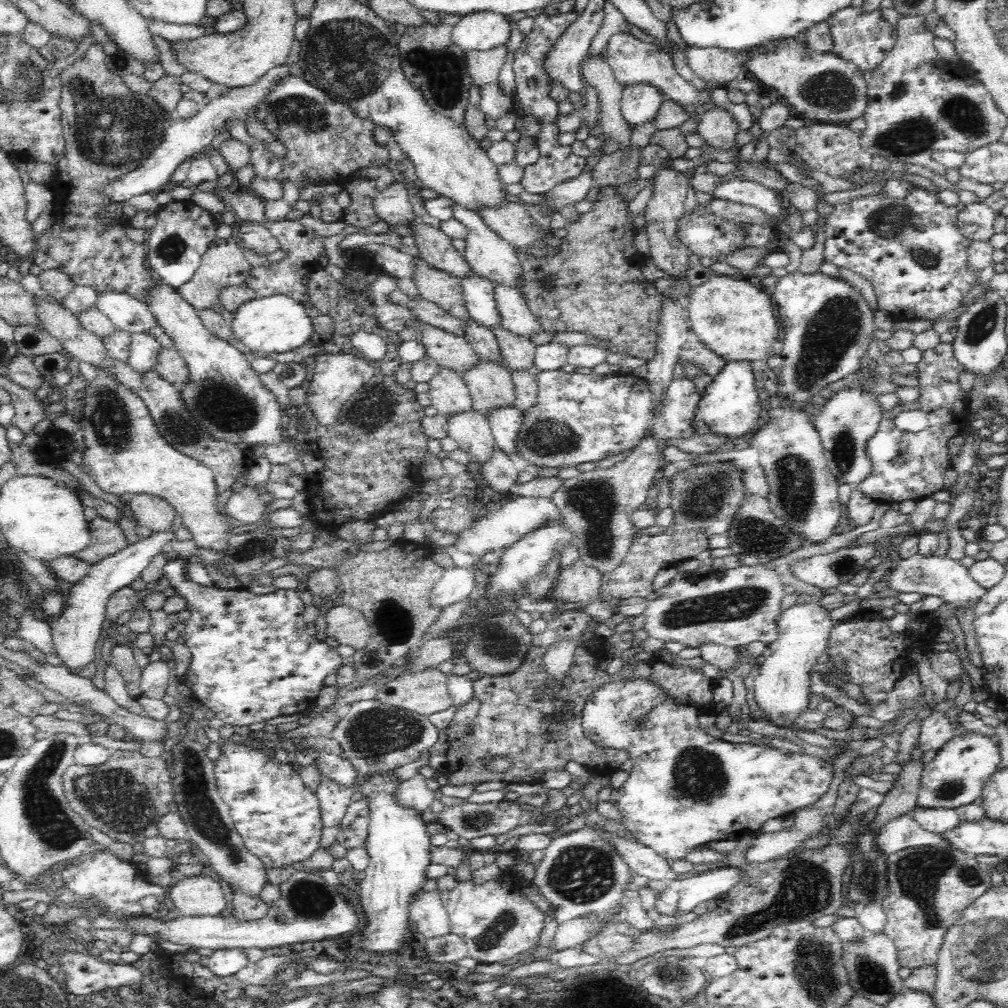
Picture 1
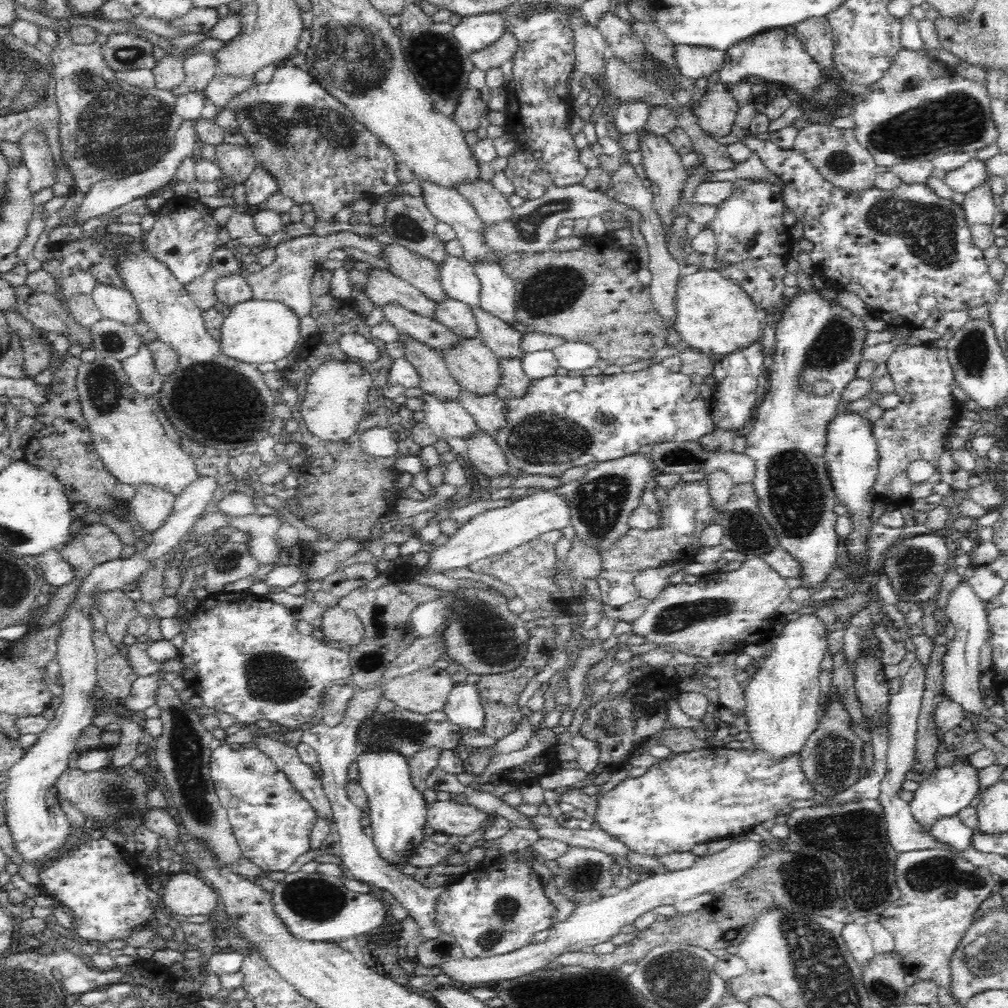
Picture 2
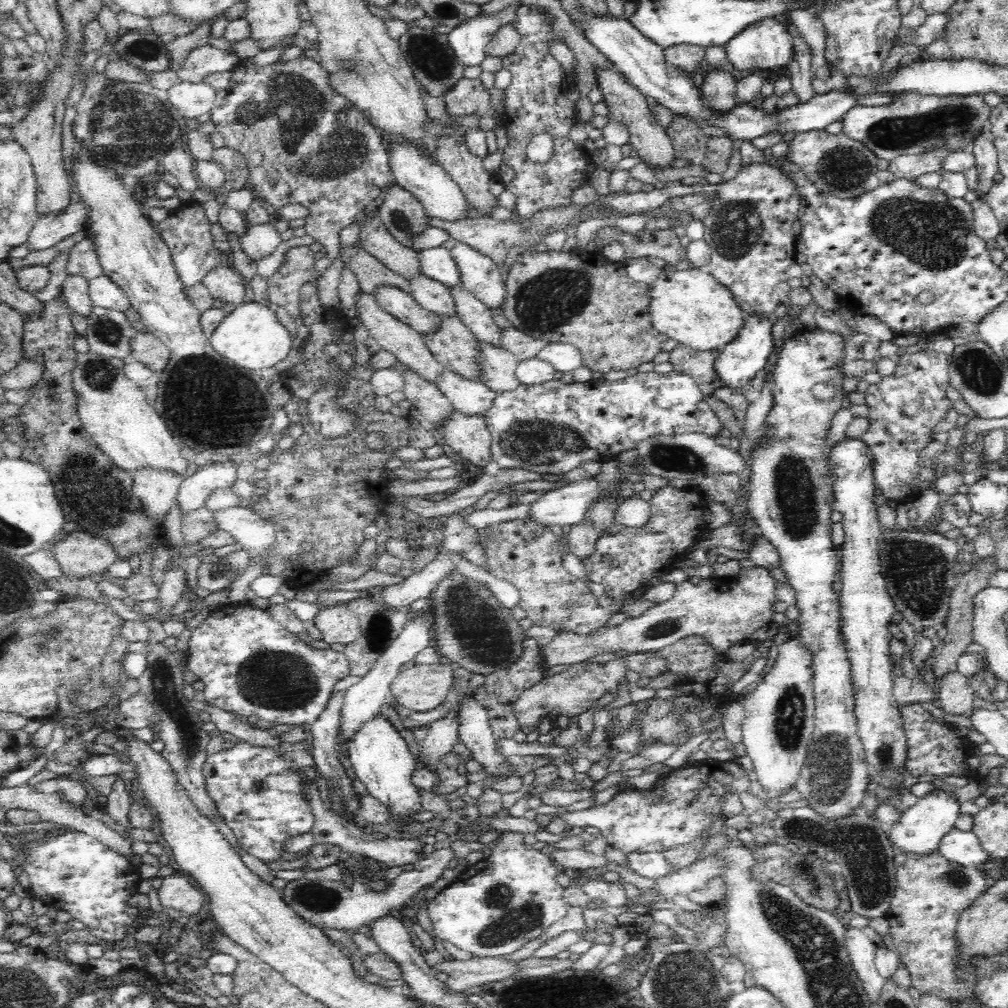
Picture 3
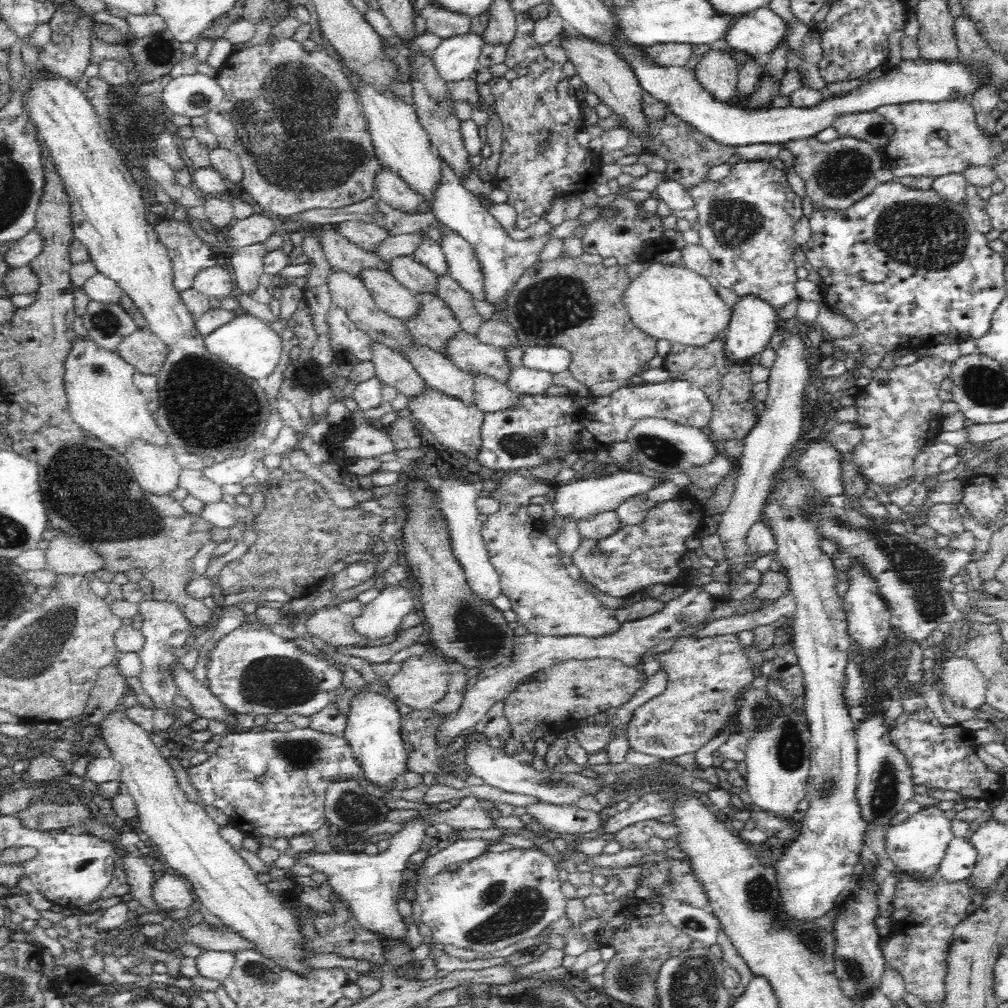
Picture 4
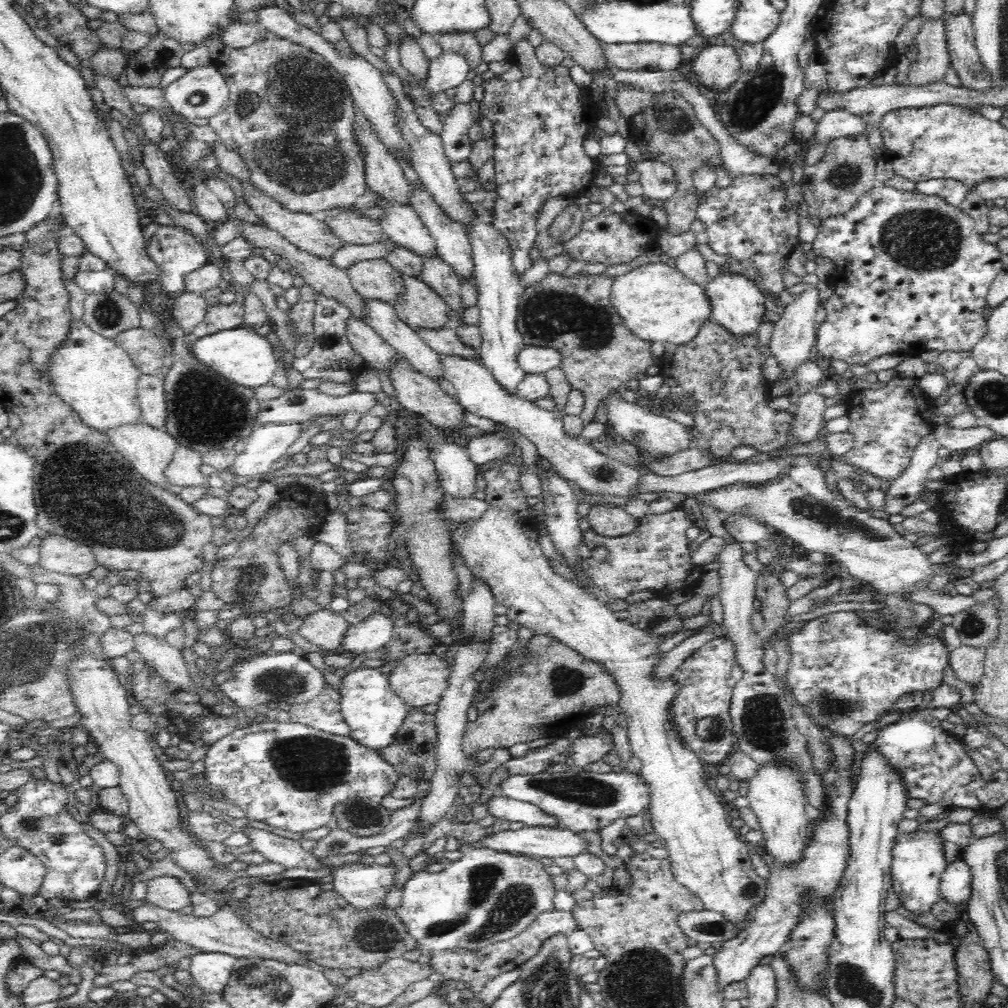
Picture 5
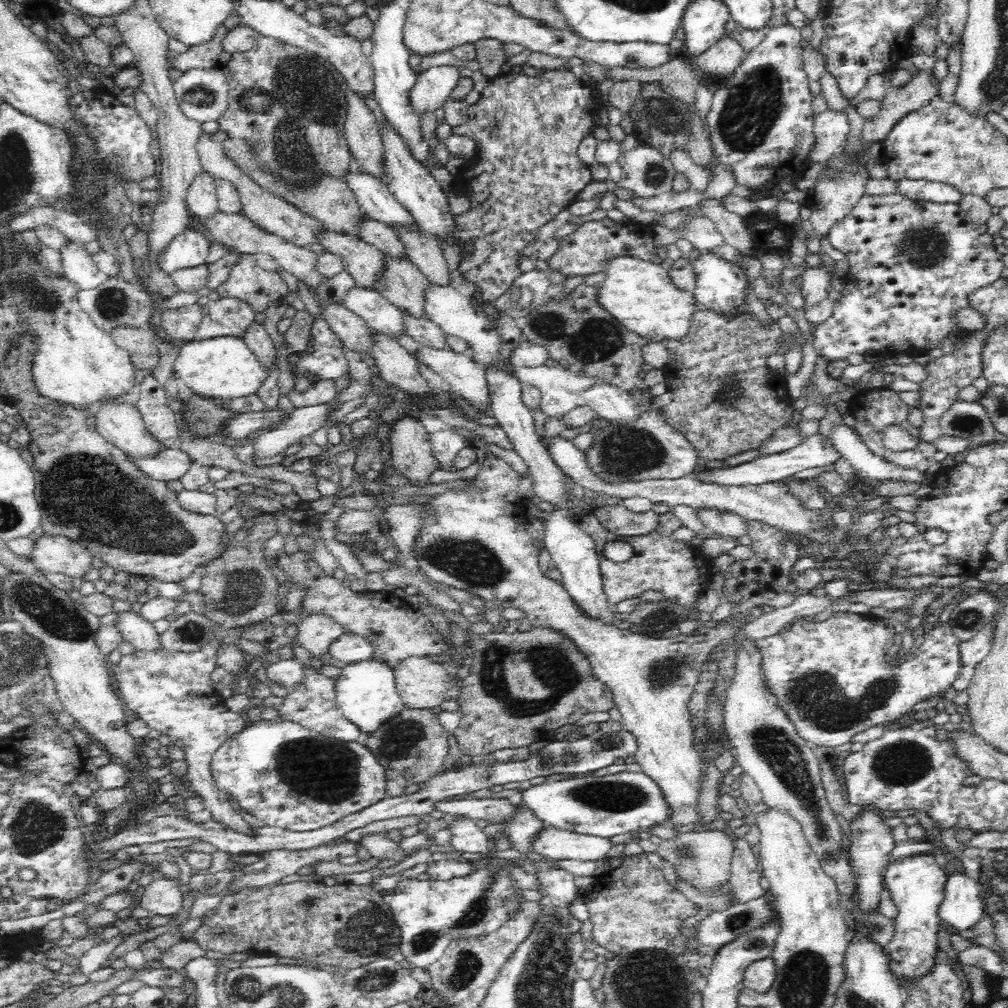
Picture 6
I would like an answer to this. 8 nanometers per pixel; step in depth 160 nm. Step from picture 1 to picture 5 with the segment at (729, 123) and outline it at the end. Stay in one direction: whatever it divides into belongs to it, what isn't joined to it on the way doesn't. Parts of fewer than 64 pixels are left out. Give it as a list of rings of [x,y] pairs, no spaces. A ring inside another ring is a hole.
[[[723,42],[703,46],[692,59],[692,72],[698,82],[719,93],[736,82],[741,68],[738,50]]]

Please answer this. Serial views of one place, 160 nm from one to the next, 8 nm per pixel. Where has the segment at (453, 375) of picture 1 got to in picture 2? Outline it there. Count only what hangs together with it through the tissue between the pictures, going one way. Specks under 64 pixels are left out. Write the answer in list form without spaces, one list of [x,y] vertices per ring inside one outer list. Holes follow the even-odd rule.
[[[404,333],[398,334],[396,340],[404,346],[403,357],[416,369],[420,388],[435,397],[454,401],[461,387],[448,370],[442,352]]]

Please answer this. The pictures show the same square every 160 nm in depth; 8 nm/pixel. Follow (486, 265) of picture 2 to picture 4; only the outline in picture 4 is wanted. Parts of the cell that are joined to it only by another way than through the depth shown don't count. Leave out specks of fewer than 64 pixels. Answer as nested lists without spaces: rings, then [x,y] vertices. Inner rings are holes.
[[[441,230],[440,247],[448,264],[448,274],[476,300],[483,300],[483,274],[472,246],[456,232]]]

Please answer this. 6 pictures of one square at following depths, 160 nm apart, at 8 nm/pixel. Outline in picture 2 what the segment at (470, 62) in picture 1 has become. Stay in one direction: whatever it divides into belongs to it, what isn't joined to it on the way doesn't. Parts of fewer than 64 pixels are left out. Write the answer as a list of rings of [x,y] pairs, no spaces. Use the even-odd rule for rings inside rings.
[[[505,30],[504,34],[474,54],[469,54],[473,66],[481,70],[488,70],[495,66],[501,66],[504,62],[512,60],[512,56],[518,48],[518,39],[514,33]]]

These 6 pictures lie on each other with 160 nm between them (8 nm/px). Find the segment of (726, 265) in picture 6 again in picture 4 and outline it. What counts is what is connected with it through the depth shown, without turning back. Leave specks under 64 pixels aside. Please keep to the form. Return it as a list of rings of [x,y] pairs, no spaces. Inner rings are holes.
[[[740,295],[732,306],[728,328],[724,330],[725,349],[730,360],[744,360],[759,353],[768,343],[776,340],[778,331],[777,310],[759,296]]]

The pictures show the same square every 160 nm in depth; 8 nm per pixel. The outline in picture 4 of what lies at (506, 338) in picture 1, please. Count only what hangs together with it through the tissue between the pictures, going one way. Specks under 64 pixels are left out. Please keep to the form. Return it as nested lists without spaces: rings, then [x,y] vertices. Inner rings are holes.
[[[450,274],[437,275],[437,295],[450,307],[460,329],[474,335],[484,320],[473,305],[473,296],[460,286]]]

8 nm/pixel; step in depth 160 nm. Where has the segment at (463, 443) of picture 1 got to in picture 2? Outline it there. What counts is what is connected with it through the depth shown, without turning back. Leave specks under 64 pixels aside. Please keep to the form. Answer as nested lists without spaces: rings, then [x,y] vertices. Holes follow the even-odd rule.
[[[422,392],[420,396],[424,412],[424,422],[434,431],[440,439],[462,438],[470,433],[475,433],[477,424],[472,417],[456,400],[435,397],[432,394]]]

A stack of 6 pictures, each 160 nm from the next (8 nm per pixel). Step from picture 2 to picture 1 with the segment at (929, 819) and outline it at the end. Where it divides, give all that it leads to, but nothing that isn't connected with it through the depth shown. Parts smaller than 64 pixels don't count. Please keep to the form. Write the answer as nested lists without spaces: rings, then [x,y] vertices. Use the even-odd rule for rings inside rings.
[[[968,732],[964,736],[954,736],[942,746],[934,759],[924,768],[917,799],[918,809],[956,809],[973,804],[982,796],[984,784],[997,774],[997,766],[1002,755],[999,743],[994,743],[980,734]]]

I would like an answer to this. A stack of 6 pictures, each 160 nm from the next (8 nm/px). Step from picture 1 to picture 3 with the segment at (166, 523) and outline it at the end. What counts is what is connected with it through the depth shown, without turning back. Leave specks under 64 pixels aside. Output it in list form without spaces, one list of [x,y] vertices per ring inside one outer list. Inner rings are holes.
[[[144,466],[131,472],[133,474],[134,495],[144,505],[148,515],[164,520],[168,510],[177,502],[185,476],[166,468]]]

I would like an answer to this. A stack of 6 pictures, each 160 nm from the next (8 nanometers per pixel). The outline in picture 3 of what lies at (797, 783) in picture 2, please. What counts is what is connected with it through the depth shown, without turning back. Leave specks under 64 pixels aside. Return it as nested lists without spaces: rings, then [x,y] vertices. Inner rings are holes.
[[[704,760],[700,766],[690,770],[674,769],[661,777],[662,795],[664,802],[654,804],[647,800],[649,790],[640,791],[630,787],[623,788],[610,802],[596,805],[587,810],[562,810],[553,817],[560,818],[569,832],[580,831],[586,826],[598,828],[598,832],[607,840],[608,846],[619,848],[625,853],[629,852],[660,852],[672,847],[685,845],[693,842],[712,823],[713,815],[720,816],[720,800],[728,790],[735,790],[737,794],[755,790],[752,776],[733,760],[716,762]]]

